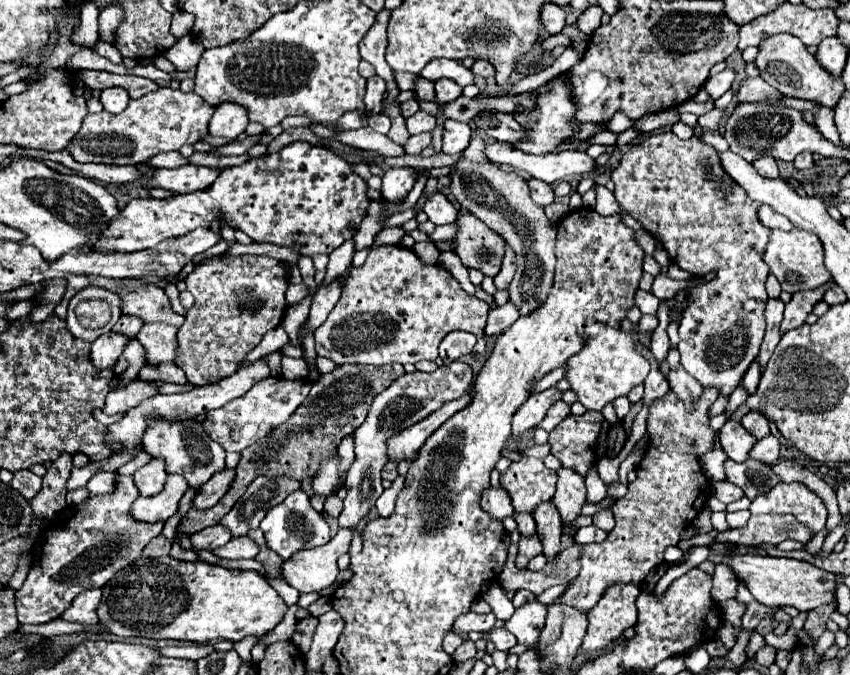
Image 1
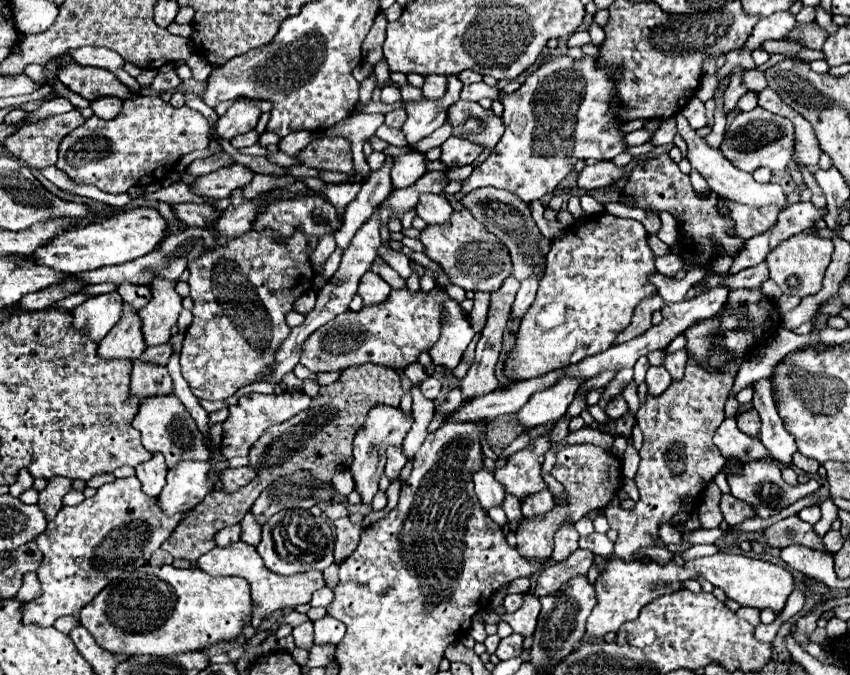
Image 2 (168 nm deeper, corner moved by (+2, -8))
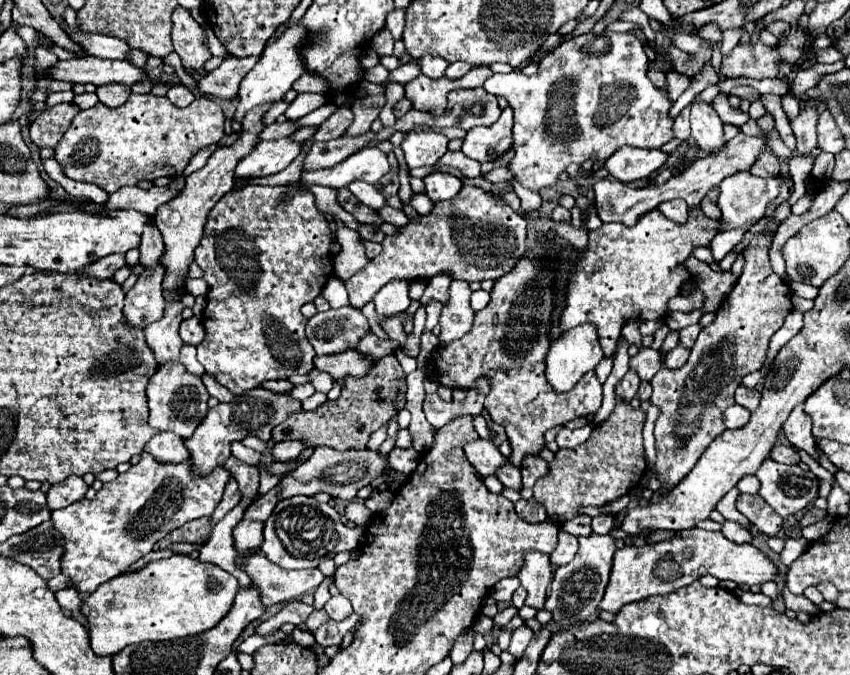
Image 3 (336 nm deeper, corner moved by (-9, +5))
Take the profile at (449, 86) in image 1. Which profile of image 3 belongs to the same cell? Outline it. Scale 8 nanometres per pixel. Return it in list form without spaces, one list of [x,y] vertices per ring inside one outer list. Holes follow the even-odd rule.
[[[425,55],[419,59],[419,65],[423,69],[423,75],[431,77],[431,79],[441,79],[445,77],[445,67],[449,65],[443,57],[431,57],[431,55]]]

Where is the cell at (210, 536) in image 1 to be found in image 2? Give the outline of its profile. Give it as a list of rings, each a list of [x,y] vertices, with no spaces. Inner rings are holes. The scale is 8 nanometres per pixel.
[[[238,524],[238,526],[228,526],[228,528],[224,528],[224,530],[220,530],[220,532],[216,534],[216,544],[218,544],[218,546],[234,544],[234,542],[240,540],[240,534],[242,534],[240,524]]]

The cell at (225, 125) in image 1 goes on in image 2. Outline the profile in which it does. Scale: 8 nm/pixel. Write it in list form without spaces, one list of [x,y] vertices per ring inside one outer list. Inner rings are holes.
[[[240,98],[236,100],[228,112],[218,120],[216,132],[220,138],[224,140],[232,140],[238,134],[246,134],[250,130],[256,128],[258,120],[260,120],[260,108],[250,104],[248,98]]]

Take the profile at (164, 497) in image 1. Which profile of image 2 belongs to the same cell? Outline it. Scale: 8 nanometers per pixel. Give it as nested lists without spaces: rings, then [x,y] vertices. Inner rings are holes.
[[[182,460],[168,470],[168,484],[160,494],[160,508],[168,514],[186,512],[200,504],[206,494],[212,492],[212,482],[208,480],[210,460]]]

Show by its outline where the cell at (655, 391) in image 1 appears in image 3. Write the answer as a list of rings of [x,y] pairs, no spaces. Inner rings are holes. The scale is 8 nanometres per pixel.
[[[677,345],[673,351],[667,353],[667,357],[665,357],[665,367],[667,367],[667,369],[679,369],[679,367],[687,361],[687,357],[689,357],[689,351],[687,351],[683,345]]]

